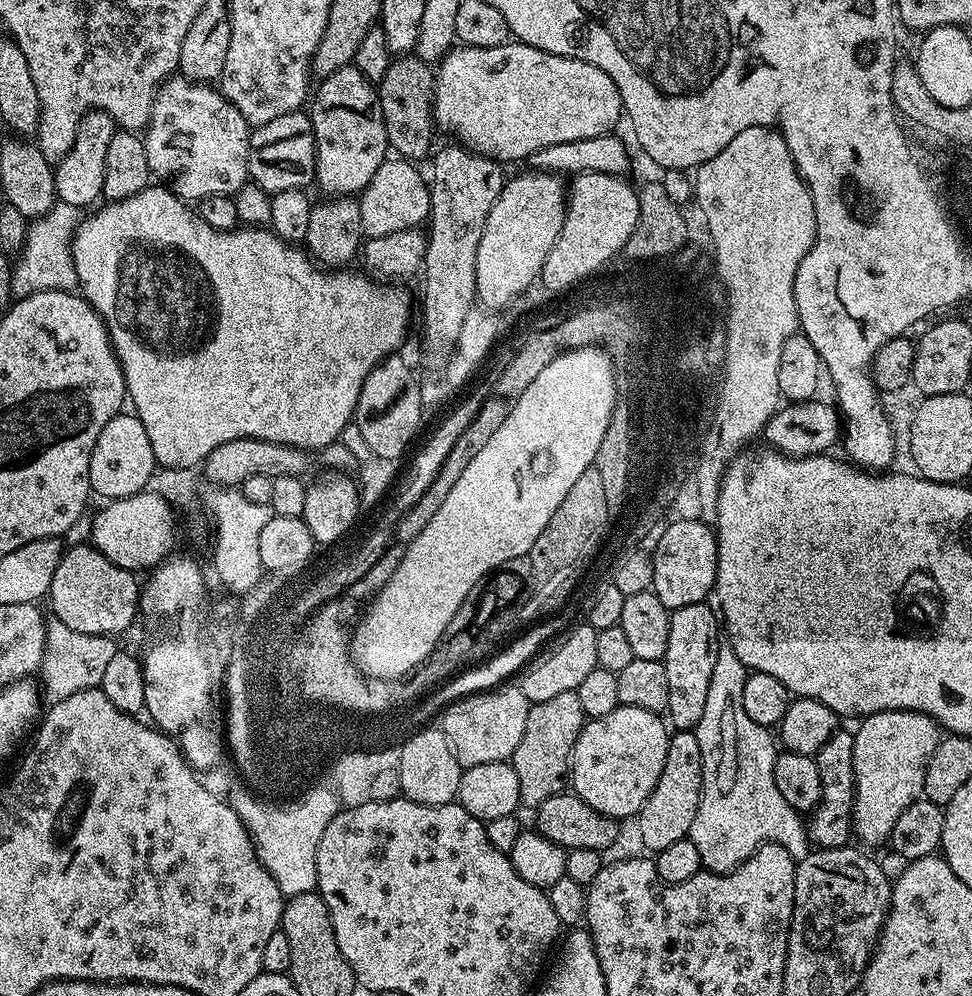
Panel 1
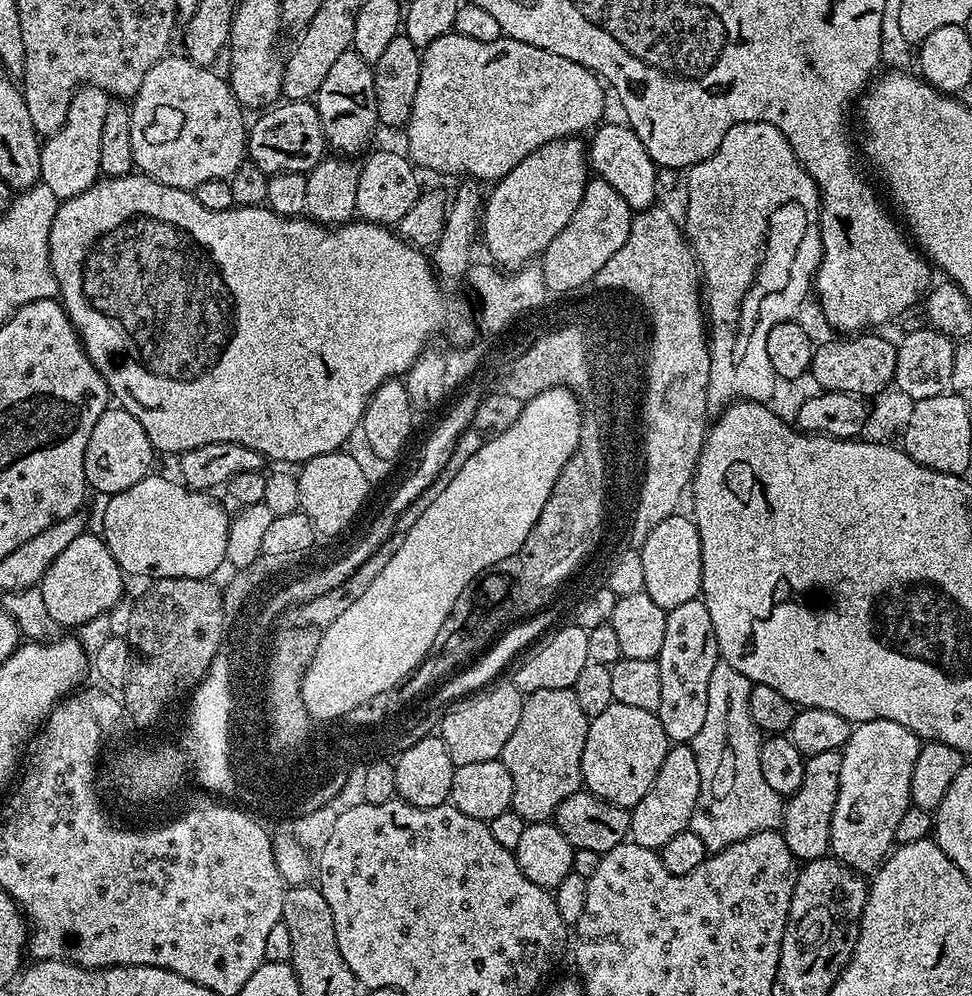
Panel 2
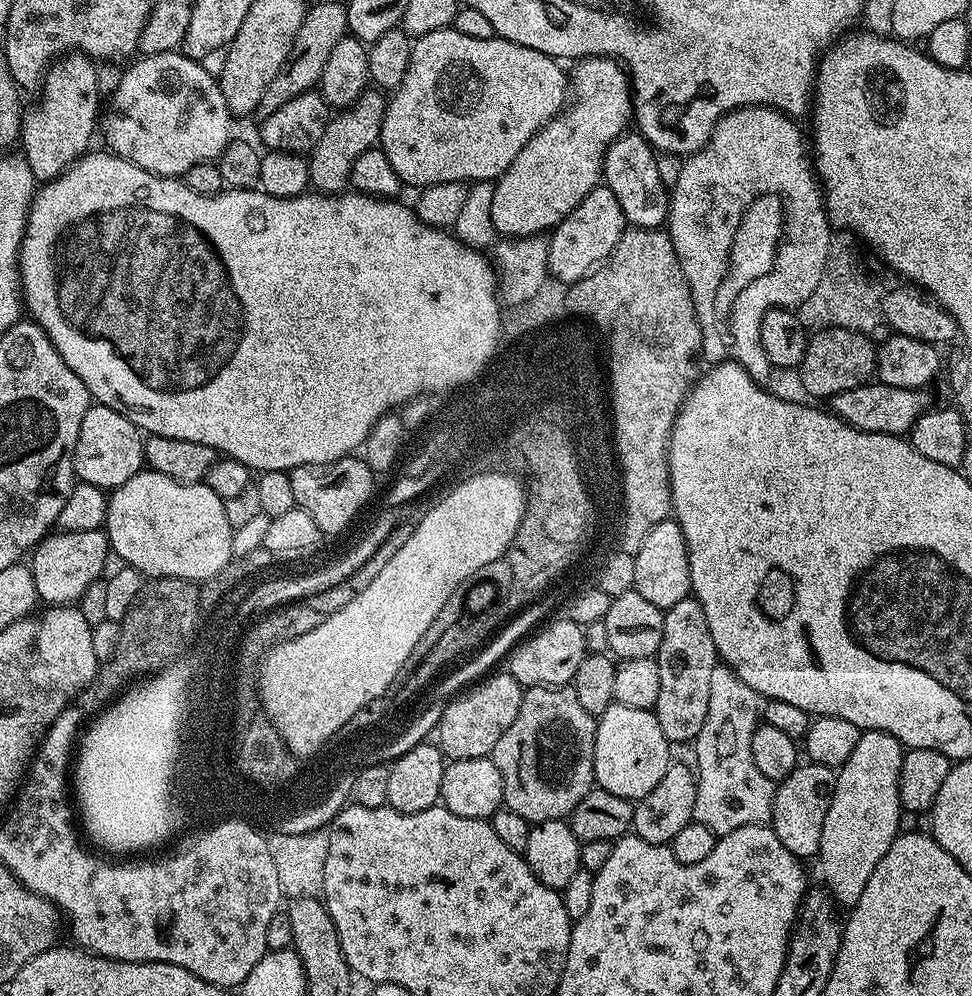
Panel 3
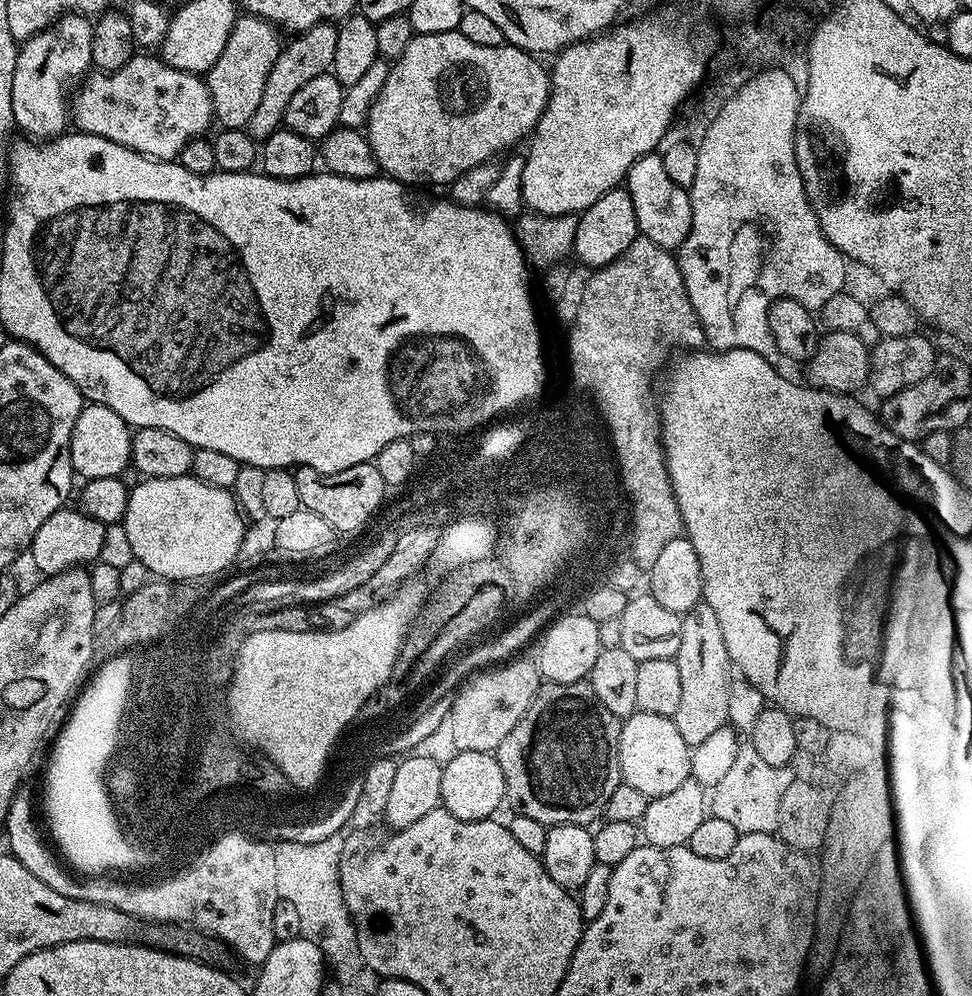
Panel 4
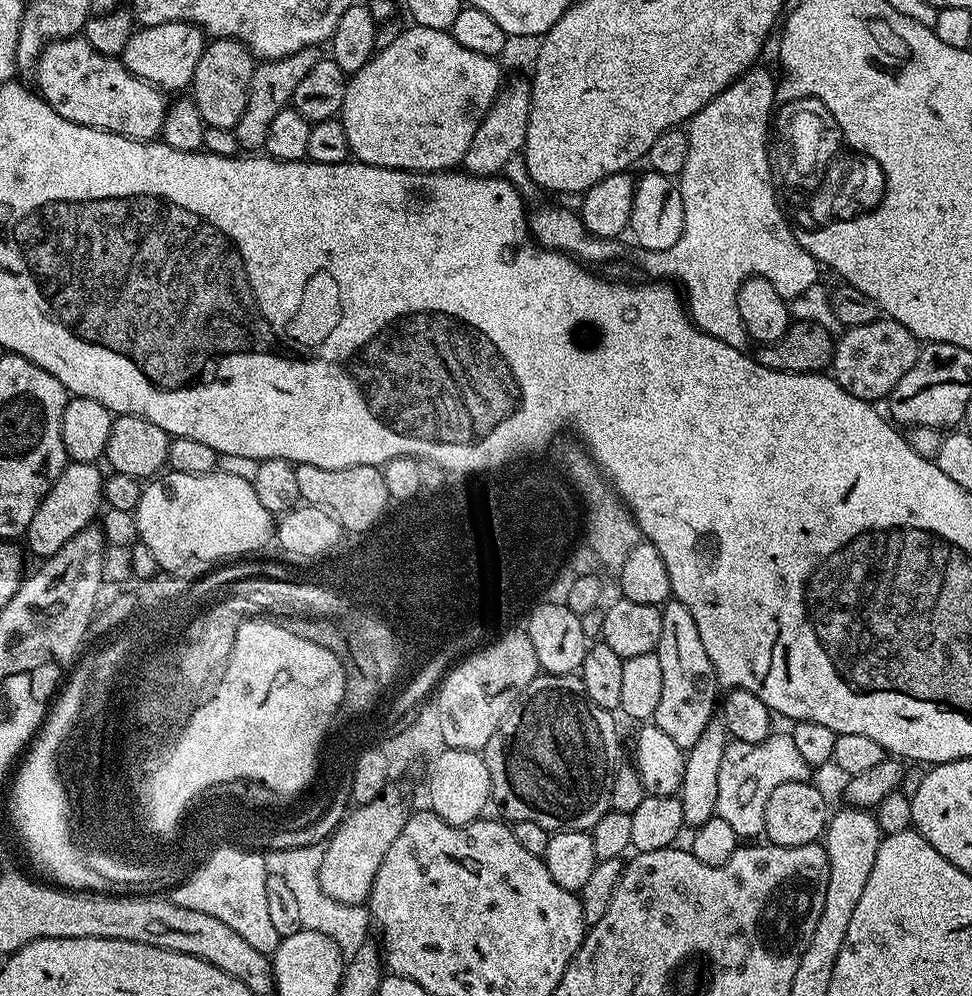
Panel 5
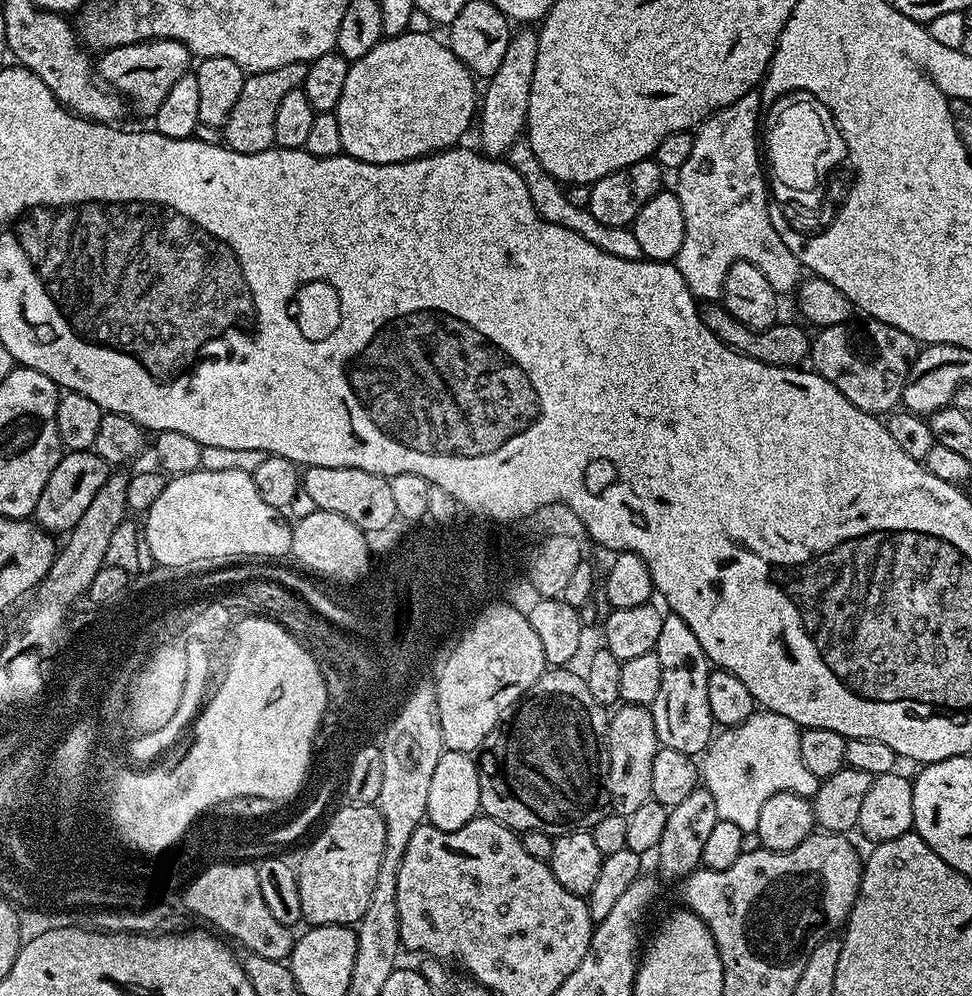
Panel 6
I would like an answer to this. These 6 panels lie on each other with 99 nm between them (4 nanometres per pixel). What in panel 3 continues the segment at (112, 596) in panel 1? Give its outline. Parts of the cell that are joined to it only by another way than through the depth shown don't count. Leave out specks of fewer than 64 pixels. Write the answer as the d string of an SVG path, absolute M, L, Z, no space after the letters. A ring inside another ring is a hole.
M53 531L45 536L30 553L30 567L37 597L48 606L63 604L72 606L80 602L87 587L101 579L106 556L109 553L110 545L107 531Z

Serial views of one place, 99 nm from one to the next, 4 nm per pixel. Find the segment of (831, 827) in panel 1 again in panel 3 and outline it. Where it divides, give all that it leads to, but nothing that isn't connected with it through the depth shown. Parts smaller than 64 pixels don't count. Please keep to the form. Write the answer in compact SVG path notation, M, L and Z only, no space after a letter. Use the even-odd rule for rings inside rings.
M811 762L797 763L786 779L775 785L772 797L772 818L770 827L778 834L778 842L790 850L790 854L807 858L815 857L822 842L822 822L826 822L826 810L836 789L837 769L827 768Z

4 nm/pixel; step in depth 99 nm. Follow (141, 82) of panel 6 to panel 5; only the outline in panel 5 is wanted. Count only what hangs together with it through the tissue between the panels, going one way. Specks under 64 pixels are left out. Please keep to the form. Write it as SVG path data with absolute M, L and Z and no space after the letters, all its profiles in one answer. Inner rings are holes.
M166 22L158 26L137 27L133 31L130 42L126 42L122 53L122 62L130 74L150 82L154 87L168 94L176 94L179 88L187 89L194 78L194 70L198 66L198 58L202 58L202 50L206 43L204 29L186 22Z

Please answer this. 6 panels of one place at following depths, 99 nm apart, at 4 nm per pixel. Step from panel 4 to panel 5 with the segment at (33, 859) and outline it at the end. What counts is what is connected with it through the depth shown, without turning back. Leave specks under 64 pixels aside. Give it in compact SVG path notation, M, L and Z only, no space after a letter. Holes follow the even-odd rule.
M220 847L204 863L189 874L184 881L171 889L170 898L186 910L199 910L226 922L254 950L275 953L281 941L278 930L270 922L270 913L264 905L264 881L266 879L265 857L259 851L242 847Z

